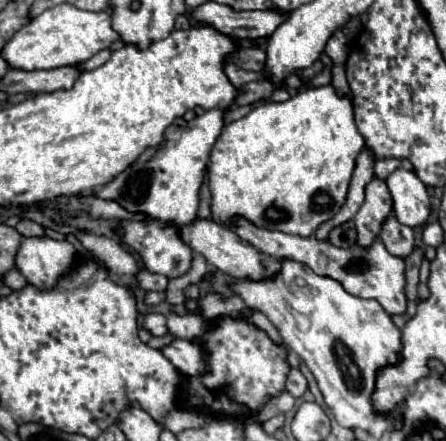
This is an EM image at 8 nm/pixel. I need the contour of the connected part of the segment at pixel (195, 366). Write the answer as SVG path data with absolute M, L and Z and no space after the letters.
M174 339L168 347L162 349L162 353L170 359L170 363L182 373L182 375L202 375L206 373L206 355L194 341L186 339Z

